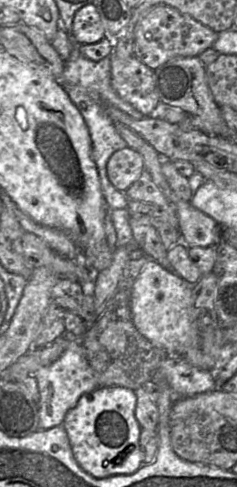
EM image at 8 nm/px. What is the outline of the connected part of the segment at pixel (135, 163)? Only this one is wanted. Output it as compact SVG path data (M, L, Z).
M129 147L114 152L106 166L107 176L113 186L125 192L144 170L144 162L138 151Z

